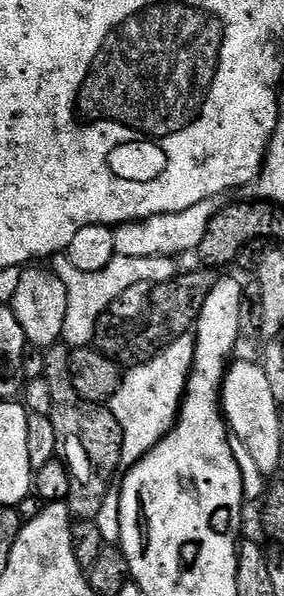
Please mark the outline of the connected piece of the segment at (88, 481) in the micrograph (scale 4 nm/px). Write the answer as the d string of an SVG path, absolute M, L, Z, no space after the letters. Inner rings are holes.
M61 341L53 347L45 348L44 351L44 378L52 393L49 417L56 433L57 458L65 463L70 474L70 492L64 502L75 520L94 521L99 518L97 515L101 513L102 506L110 495L110 486L113 483L115 486L116 476L122 467L124 437L109 406L89 403L84 401L84 397L80 397L80 393L76 393L70 372L70 352L71 348Z

